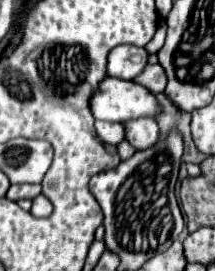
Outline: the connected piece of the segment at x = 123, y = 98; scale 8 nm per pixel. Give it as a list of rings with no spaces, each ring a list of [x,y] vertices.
[[[105,77],[89,99],[91,115],[99,121],[125,123],[143,115],[155,117],[161,109],[155,95],[133,81]]]

